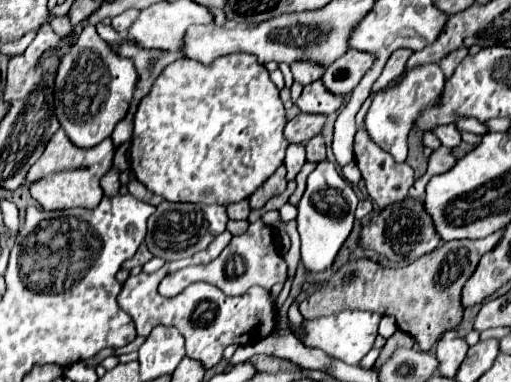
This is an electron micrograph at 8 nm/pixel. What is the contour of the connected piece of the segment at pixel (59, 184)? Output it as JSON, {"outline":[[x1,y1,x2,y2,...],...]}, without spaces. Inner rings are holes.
{"outline":[[111,139,102,141,91,149,79,149,79,169,69,169,69,171,59,171,53,175,47,175,39,181,35,181,29,191,31,197,47,211,51,209,71,209,71,207,87,207,87,209,95,209,103,197,103,189,101,189,100,180,107,173,107,169,113,163,113,143]]}

